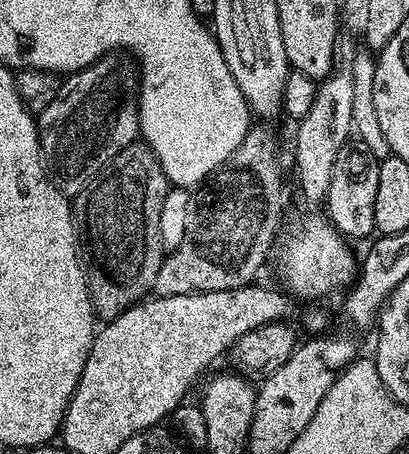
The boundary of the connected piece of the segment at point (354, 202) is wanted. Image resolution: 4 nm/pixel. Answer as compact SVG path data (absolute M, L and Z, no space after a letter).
M348 139L347 143L337 150L337 156L333 158L333 172L329 174L329 190L325 197L325 205L327 204L326 219L330 220L332 226L351 242L363 239L366 241L376 235L373 206L377 202L377 181L381 175L381 170L379 169L380 157L378 155L375 156L374 150L365 141L355 139Z

